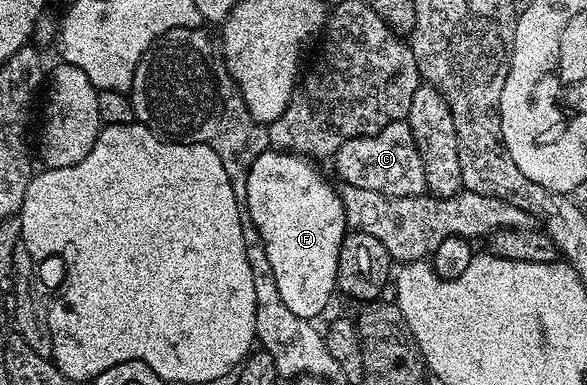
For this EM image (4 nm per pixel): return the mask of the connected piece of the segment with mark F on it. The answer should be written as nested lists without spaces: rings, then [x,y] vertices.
[[[269,150],[258,154],[246,178],[246,206],[262,238],[262,246],[266,246],[266,258],[270,258],[270,270],[274,270],[274,282],[278,282],[282,302],[286,302],[286,306],[292,313],[298,314],[298,318],[315,321],[316,316],[327,310],[332,292],[337,291],[338,254],[349,226],[344,213],[344,200],[337,185],[332,185],[312,164],[315,163],[311,159],[296,156],[292,152]]]

